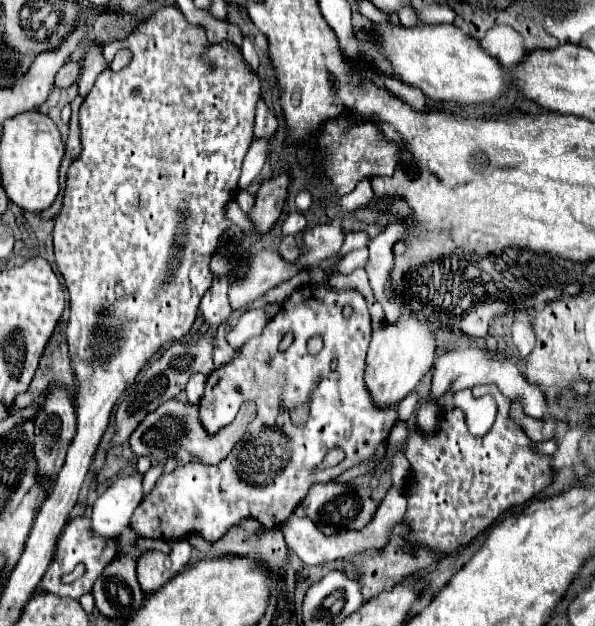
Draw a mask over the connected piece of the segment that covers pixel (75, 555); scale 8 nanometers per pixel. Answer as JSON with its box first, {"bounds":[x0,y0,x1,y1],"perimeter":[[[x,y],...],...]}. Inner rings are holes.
{"bounds":[39,516,117,598],"perimeter":[[[75,516],[67,522],[67,526],[63,528],[59,540],[57,540],[57,546],[55,546],[55,560],[59,562],[59,570],[57,572],[51,572],[47,570],[45,576],[43,576],[43,582],[39,586],[39,590],[45,590],[45,592],[51,592],[51,594],[57,594],[57,596],[69,596],[69,598],[81,598],[83,594],[89,594],[93,590],[93,582],[97,582],[97,578],[101,578],[105,566],[113,560],[113,556],[117,556],[117,542],[111,540],[111,538],[95,538],[91,534],[91,528],[89,528],[89,518],[85,516]],[[79,562],[83,562],[87,566],[85,574],[75,580],[73,584],[63,584],[59,578],[67,572],[71,572]]]}

